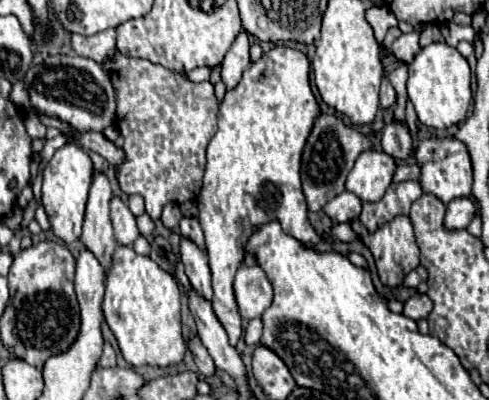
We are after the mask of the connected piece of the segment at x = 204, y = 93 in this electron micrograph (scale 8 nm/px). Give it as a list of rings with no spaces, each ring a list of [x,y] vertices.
[[[117,53],[115,61],[111,63],[105,63],[103,65],[105,71],[111,75],[111,81],[113,81],[113,87],[115,87],[115,93],[117,93],[117,129],[119,133],[123,135],[125,143],[123,143],[123,149],[125,149],[125,155],[127,159],[123,161],[121,169],[119,169],[119,185],[125,193],[133,195],[133,193],[139,193],[143,199],[145,199],[145,211],[149,213],[149,217],[155,221],[161,217],[161,209],[167,201],[183,201],[183,199],[193,199],[193,191],[195,195],[199,193],[201,189],[201,173],[203,173],[203,165],[205,165],[205,149],[211,141],[211,137],[215,135],[217,131],[217,109],[219,109],[219,103],[215,99],[215,93],[213,93],[213,85],[209,81],[203,81],[203,83],[193,83],[193,81],[187,81],[181,73],[173,73],[161,65],[155,65],[147,59],[133,59],[133,57],[125,57],[121,53]]]

